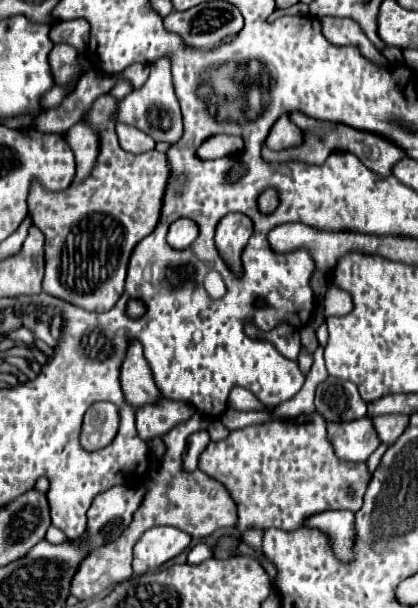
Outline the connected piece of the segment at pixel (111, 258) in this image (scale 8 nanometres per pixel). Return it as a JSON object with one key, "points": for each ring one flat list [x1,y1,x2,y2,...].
{"points":[[109,94,99,96,99,100,95,100,81,118,93,130,99,132,99,156,97,156,97,162,91,174,83,182,71,184,63,192,51,192,43,188,37,180,33,180,29,198,27,198,29,216,33,224,45,234,43,290,55,298,67,300,71,304,77,304,85,310,95,310,95,312,111,310,121,298,131,250,135,248,139,240,143,240,145,236,149,236,149,232,153,232,159,220,159,212,161,212,161,196,165,192,165,180,169,178,169,166,167,166,165,154,151,150,151,152,135,156,135,154,127,154,125,150,121,150,117,142,117,134,115,134,117,104,119,104,117,98]]}

